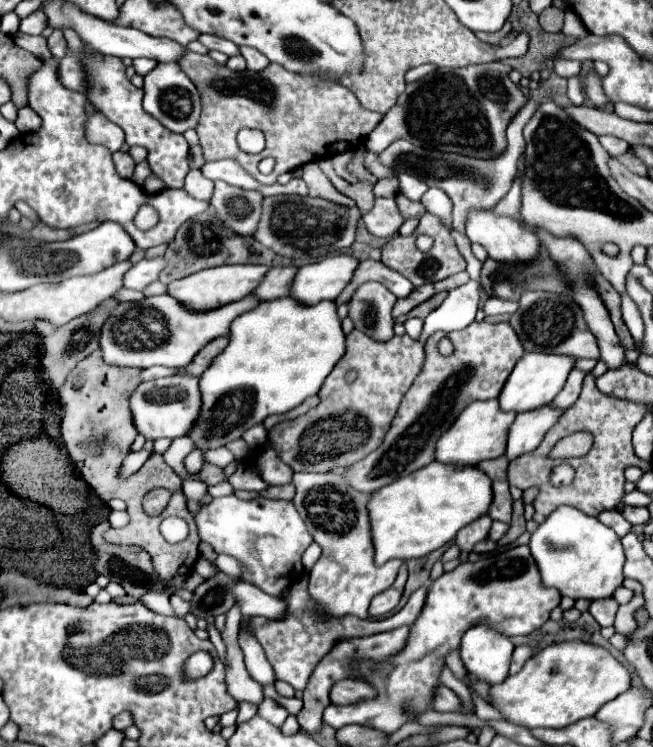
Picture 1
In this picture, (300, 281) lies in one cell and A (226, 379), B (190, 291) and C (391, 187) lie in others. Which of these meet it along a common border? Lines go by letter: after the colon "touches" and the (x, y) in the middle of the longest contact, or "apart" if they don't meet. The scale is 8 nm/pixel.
A: touches (310, 304)
B: apart
C: apart

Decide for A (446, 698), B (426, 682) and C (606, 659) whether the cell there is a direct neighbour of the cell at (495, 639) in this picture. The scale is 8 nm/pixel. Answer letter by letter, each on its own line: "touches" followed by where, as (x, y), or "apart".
A: apart
B: touches (487, 625)
C: touches (501, 682)

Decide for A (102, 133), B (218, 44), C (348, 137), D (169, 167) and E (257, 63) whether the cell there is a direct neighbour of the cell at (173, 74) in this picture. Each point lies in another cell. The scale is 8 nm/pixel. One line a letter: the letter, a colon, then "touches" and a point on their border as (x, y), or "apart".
A: apart
B: apart
C: touches (197, 91)
D: touches (156, 117)
E: apart

